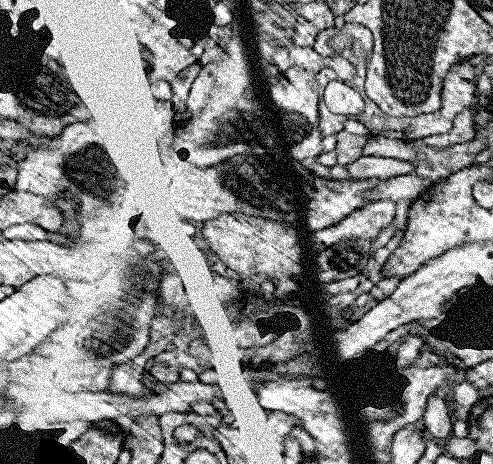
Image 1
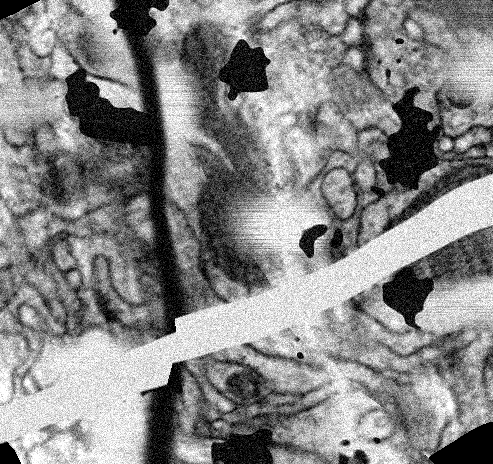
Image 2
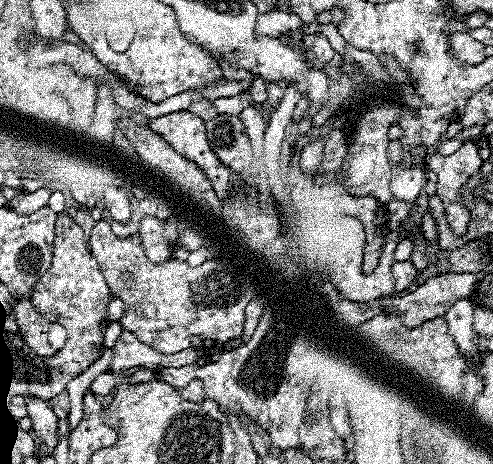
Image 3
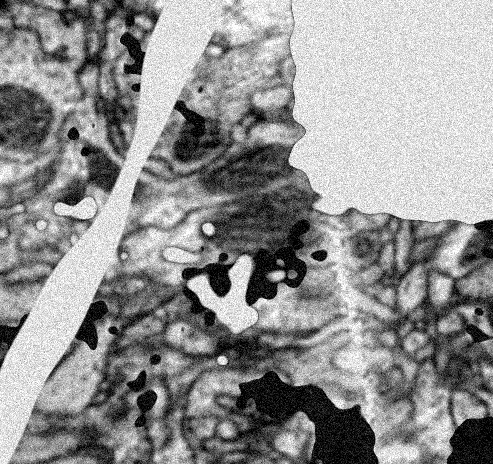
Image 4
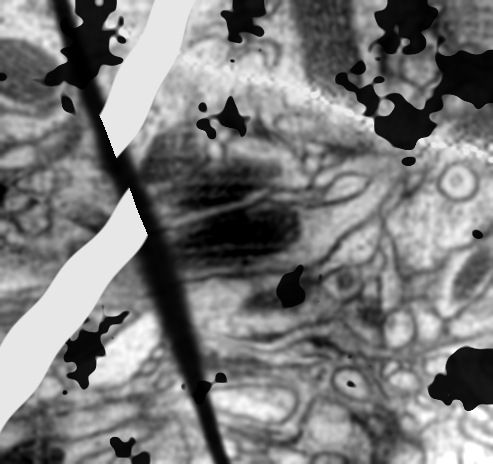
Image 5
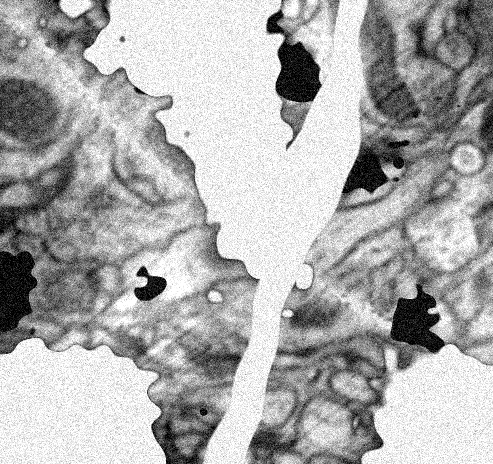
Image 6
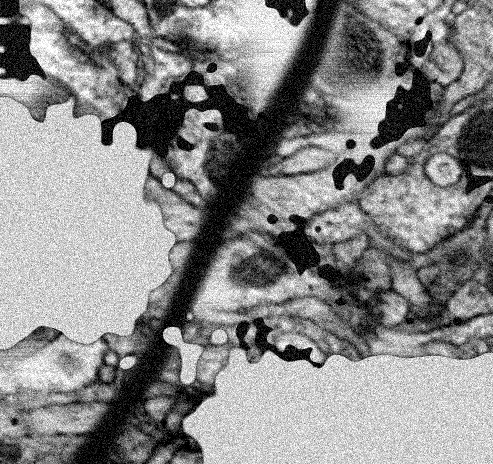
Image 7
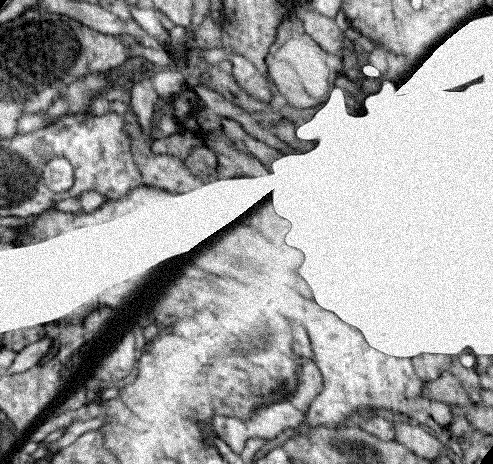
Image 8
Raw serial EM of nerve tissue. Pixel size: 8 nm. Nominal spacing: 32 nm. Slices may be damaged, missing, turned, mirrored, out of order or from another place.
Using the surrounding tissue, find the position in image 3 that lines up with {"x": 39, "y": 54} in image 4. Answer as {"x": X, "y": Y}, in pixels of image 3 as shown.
{"x": 118, "y": 444}

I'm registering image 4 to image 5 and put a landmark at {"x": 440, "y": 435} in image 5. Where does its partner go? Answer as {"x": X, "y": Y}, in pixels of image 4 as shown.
{"x": 429, "y": 385}

